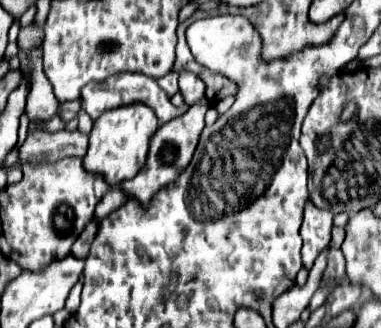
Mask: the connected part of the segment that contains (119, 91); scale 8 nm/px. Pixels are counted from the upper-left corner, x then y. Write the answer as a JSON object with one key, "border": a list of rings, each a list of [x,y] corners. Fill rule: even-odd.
{"border":[[[120,73],[120,75],[110,75],[108,79],[104,79],[102,83],[88,83],[88,87],[82,89],[82,111],[86,111],[90,115],[92,121],[96,121],[104,111],[120,107],[120,105],[128,105],[128,103],[148,103],[148,107],[152,107],[156,111],[156,117],[160,119],[160,123],[168,123],[174,117],[180,117],[182,113],[188,111],[188,105],[180,105],[174,107],[170,103],[170,97],[166,95],[166,91],[156,83],[156,79],[148,79],[148,75],[136,75],[136,73]]]}

